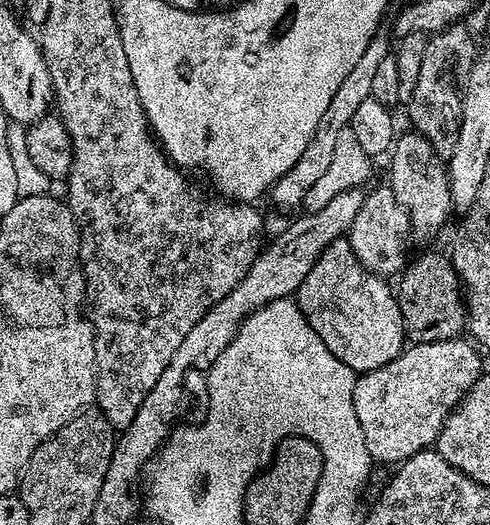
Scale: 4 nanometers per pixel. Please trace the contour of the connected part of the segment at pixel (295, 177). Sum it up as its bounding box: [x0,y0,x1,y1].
[271,32,391,210]

